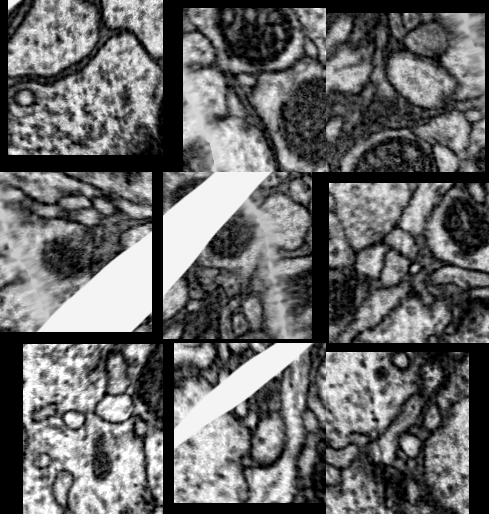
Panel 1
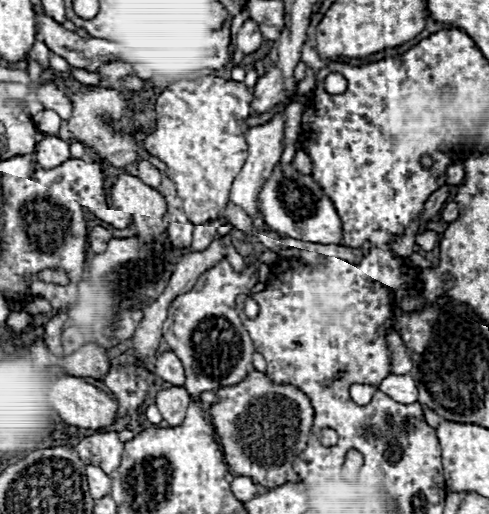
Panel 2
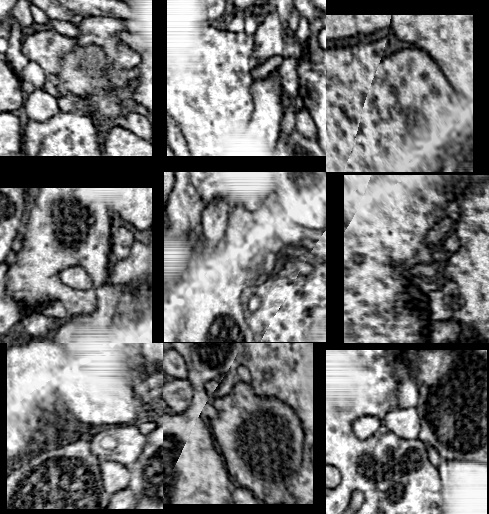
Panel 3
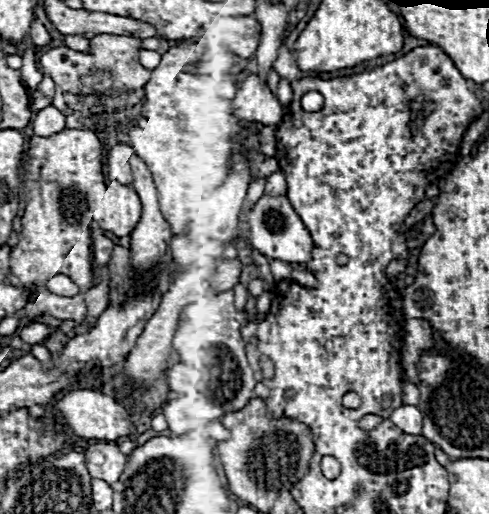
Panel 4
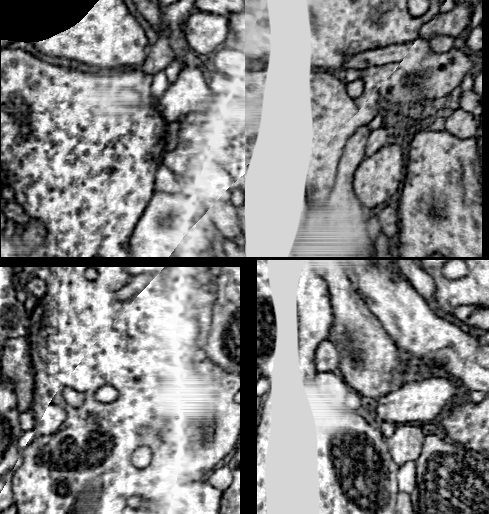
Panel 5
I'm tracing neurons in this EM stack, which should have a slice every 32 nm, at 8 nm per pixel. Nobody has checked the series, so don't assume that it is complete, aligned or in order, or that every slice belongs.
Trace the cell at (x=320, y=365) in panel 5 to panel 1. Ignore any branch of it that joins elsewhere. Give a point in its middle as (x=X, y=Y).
(x=192, y=49)

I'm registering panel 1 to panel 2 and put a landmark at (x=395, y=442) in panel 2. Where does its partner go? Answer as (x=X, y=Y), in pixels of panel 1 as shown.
(x=104, y=459)

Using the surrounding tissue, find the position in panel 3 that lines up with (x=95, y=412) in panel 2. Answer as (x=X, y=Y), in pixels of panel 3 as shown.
(x=110, y=407)

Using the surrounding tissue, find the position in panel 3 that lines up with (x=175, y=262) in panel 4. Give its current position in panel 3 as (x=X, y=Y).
(x=204, y=243)

